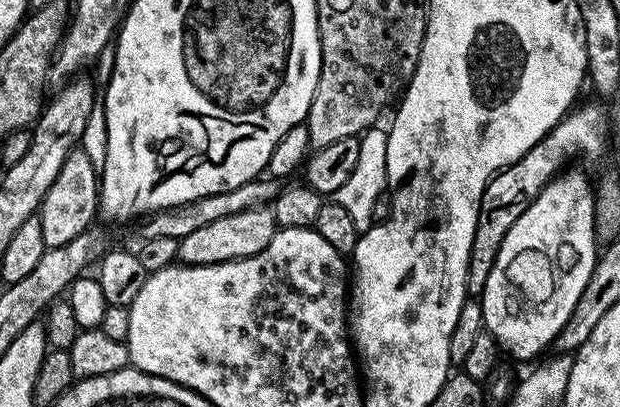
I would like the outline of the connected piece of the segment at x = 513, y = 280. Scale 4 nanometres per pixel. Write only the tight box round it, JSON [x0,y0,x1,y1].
[479,167,599,362]

